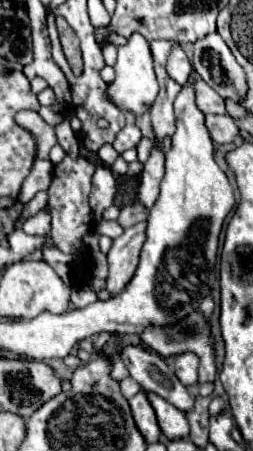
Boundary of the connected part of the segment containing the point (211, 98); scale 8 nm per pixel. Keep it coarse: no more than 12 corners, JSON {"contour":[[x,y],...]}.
{"contour":[[194,82],[204,114],[226,114],[224,100],[204,82]]}

